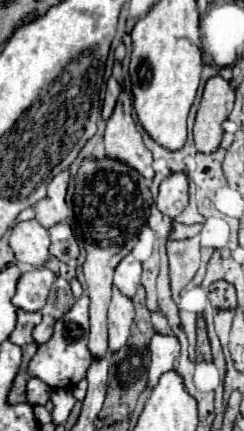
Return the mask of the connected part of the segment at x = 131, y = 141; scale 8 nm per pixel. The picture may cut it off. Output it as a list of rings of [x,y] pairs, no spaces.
[[[120,90],[114,112],[106,120],[104,146],[106,156],[130,164],[146,180],[154,178],[152,154],[146,150],[142,136],[132,120],[132,98],[126,90]]]

